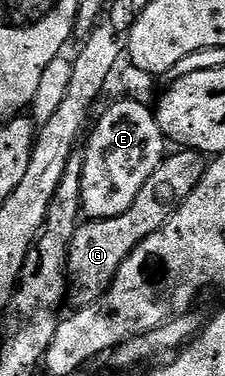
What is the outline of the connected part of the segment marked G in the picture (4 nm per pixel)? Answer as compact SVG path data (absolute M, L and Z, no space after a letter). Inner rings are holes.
M179 148L174 152L163 157L160 167L156 167L156 171L152 171L152 175L148 175L148 183L144 183L144 187L140 187L140 195L136 195L136 199L132 199L132 207L128 207L128 211L99 221L86 219L79 224L66 256L68 297L69 300L75 301L75 306L91 305L100 300L110 289L110 284L114 282L116 271L120 271L120 263L124 263L124 259L128 259L128 255L132 255L132 251L137 245L144 243L144 239L148 239L148 235L160 231L160 227L164 227L166 220L177 211L180 203L184 203L184 199L188 199L188 195L192 195L192 191L200 183L200 179L206 173L207 158L203 154L197 153L195 149Z

